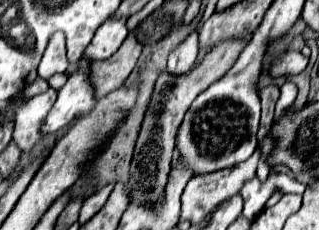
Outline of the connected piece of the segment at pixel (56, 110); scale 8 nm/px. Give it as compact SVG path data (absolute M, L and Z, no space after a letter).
M80 61L80 69L58 91L58 99L50 109L50 115L46 115L46 123L42 123L42 135L56 133L58 129L66 127L76 115L86 115L96 105L94 89L88 79L88 65L90 61Z

